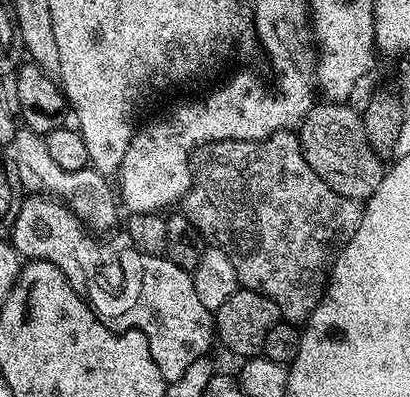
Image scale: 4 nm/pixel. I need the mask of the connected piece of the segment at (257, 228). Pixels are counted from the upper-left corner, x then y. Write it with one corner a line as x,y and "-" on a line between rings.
290,130
279,131
269,139
258,141
254,139
216,141
210,144
202,152
202,155
203,160
200,163
198,160
197,170
194,172
191,181
191,189
181,200
182,215
202,233
208,244
221,248
231,258
233,269
237,269
240,288
256,291
265,297
269,297
277,305
279,314
284,320
306,321
313,313
313,309
317,309
323,292
327,289
327,281
331,278
331,271
335,267
337,257
345,249
345,245
353,237
353,233
357,233
361,214
360,204
354,199
346,199
337,193
333,193
333,189
329,189
329,185
325,185
325,181
321,181
321,177
317,177
317,173
313,173
313,169
309,169
309,161
305,161
305,153
299,144
299,136

